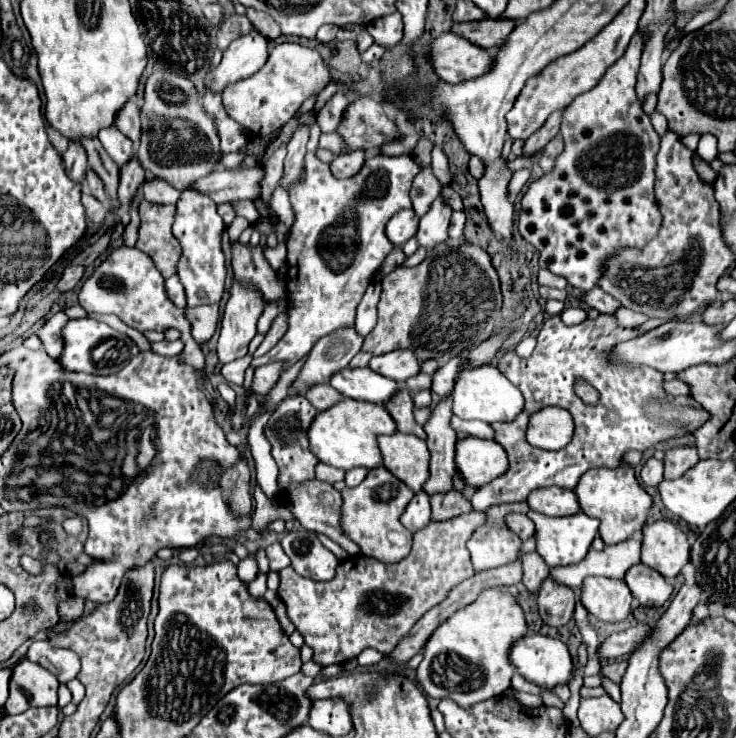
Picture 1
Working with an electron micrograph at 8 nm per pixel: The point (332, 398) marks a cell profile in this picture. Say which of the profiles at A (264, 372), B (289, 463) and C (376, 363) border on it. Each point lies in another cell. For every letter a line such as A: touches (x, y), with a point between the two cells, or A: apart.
A: apart
B: touches (311, 403)
C: apart

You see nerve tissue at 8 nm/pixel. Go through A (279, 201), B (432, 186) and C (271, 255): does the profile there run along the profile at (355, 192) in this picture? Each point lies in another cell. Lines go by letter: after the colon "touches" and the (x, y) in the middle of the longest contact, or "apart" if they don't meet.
A: touches (292, 209)
B: touches (410, 189)
C: touches (286, 252)

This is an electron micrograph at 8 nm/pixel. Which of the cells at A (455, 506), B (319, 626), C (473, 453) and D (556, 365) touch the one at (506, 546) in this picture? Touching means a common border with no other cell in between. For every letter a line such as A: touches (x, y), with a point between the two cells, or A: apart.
A: apart
B: touches (469, 540)
C: apart
D: touches (505, 502)

